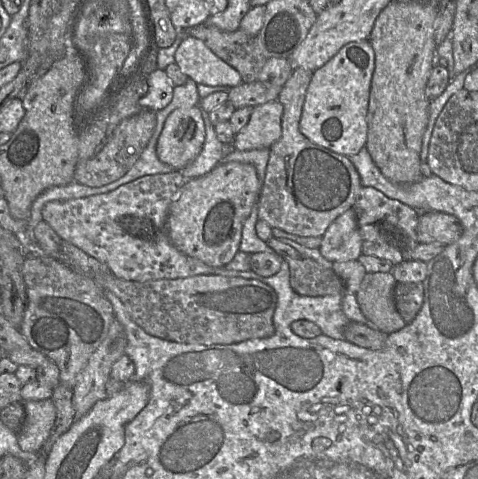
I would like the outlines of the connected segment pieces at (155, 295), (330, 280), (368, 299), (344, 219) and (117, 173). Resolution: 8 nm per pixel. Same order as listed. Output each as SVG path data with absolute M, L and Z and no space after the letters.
M110 271L91 276L104 290L113 292L126 307L131 319L149 335L178 343L233 344L273 335L273 314L277 295L272 287L254 279L224 277L217 274L145 282L122 280Z
M274 236L265 243L288 263L290 286L297 294L317 297L345 293L343 281L331 268L323 267Z
M391 271L367 272L356 292L357 302L368 323L387 335L406 325L394 302L396 284Z
M353 208L338 216L321 237L319 252L328 261L357 260L362 254L362 238Z
M143 109L123 120L93 158L78 163L74 172L74 181L84 186L97 188L120 179L140 157L153 135L155 126L156 111L150 109Z

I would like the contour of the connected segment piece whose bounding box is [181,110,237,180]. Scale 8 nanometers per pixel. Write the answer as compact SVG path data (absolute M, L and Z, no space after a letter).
M202 110L206 137L204 145L198 156L187 165L181 172L186 180L205 175L216 167L220 159L227 153L237 150L233 145L224 145L217 135L209 119L209 113Z

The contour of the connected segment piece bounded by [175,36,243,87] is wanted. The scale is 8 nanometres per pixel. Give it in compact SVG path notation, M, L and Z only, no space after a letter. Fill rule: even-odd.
M189 36L181 42L175 52L175 63L197 84L234 87L243 82L234 67L195 37Z

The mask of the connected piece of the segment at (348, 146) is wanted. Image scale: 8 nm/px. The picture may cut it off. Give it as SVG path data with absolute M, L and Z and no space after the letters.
M369 39L345 44L312 74L299 123L301 133L311 142L335 153L357 154L367 142L367 114L374 70L375 52Z

